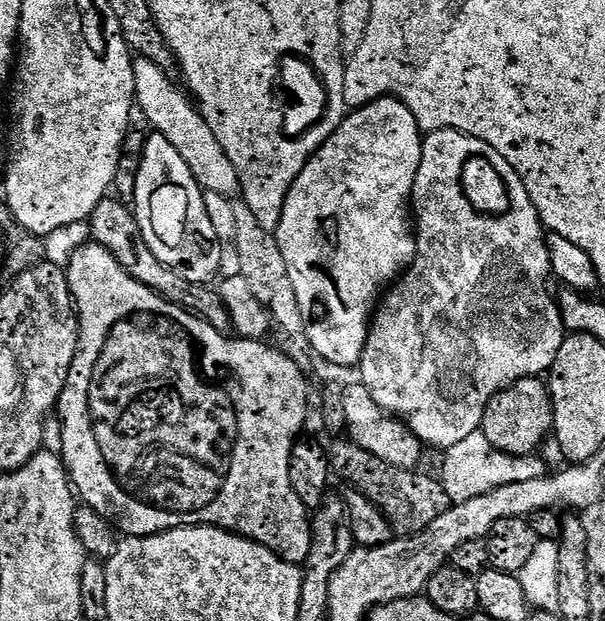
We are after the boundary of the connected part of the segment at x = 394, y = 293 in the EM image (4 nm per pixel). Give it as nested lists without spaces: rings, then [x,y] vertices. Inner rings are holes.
[[[457,130],[431,131],[424,138],[422,164],[418,164],[418,176],[414,180],[410,210],[414,215],[416,258],[399,281],[383,295],[375,311],[368,331],[366,348],[360,357],[359,381],[368,389],[370,396],[374,396],[376,403],[405,422],[419,436],[425,447],[447,448],[466,440],[466,436],[477,433],[483,427],[486,404],[490,404],[490,400],[499,390],[505,390],[507,386],[523,378],[547,375],[554,364],[554,356],[558,356],[558,348],[562,348],[566,329],[557,306],[557,299],[554,297],[554,289],[552,290],[551,284],[548,283],[548,281],[552,283],[554,277],[546,227],[541,222],[540,213],[534,208],[518,172],[514,172],[514,168],[510,168],[510,164],[506,164],[506,160],[498,156],[498,152],[490,148],[490,144]]]

